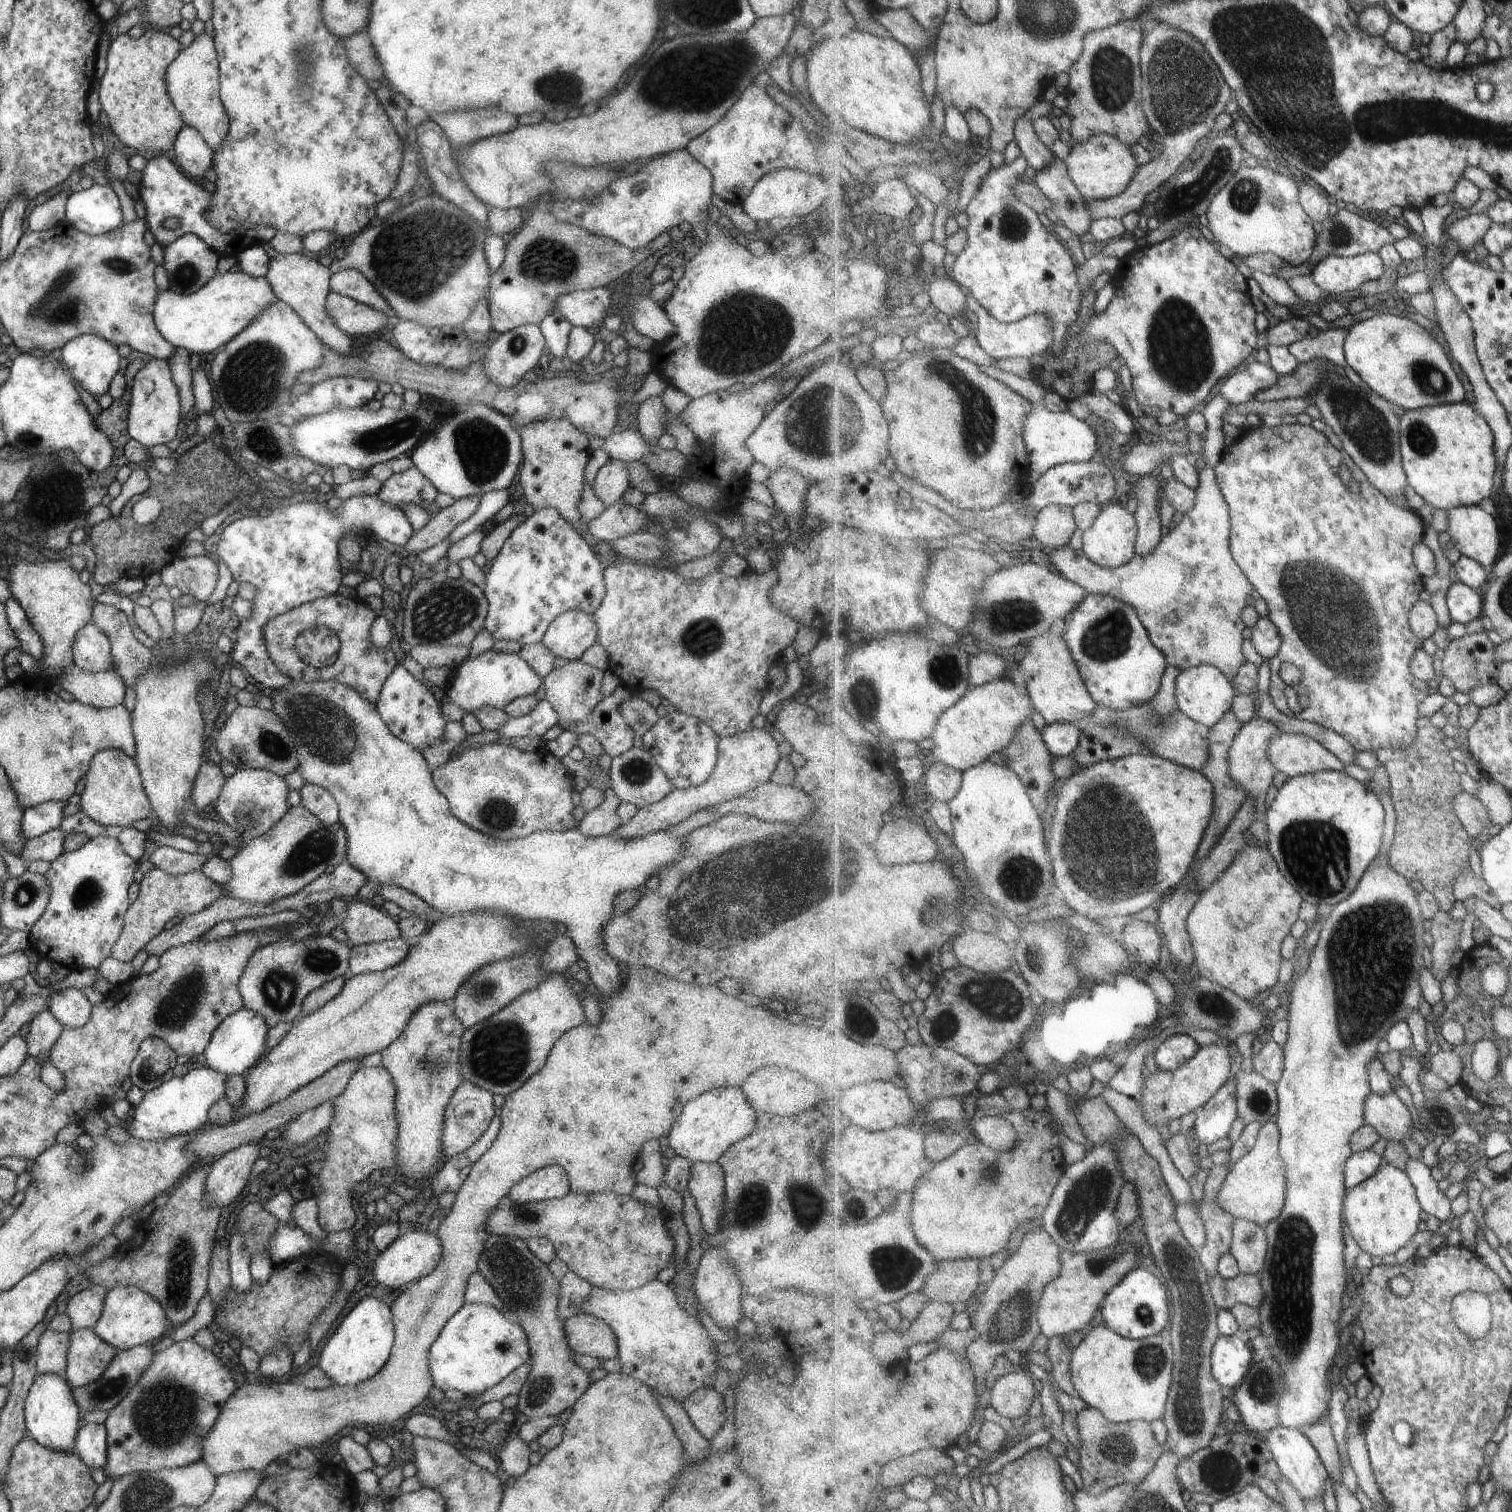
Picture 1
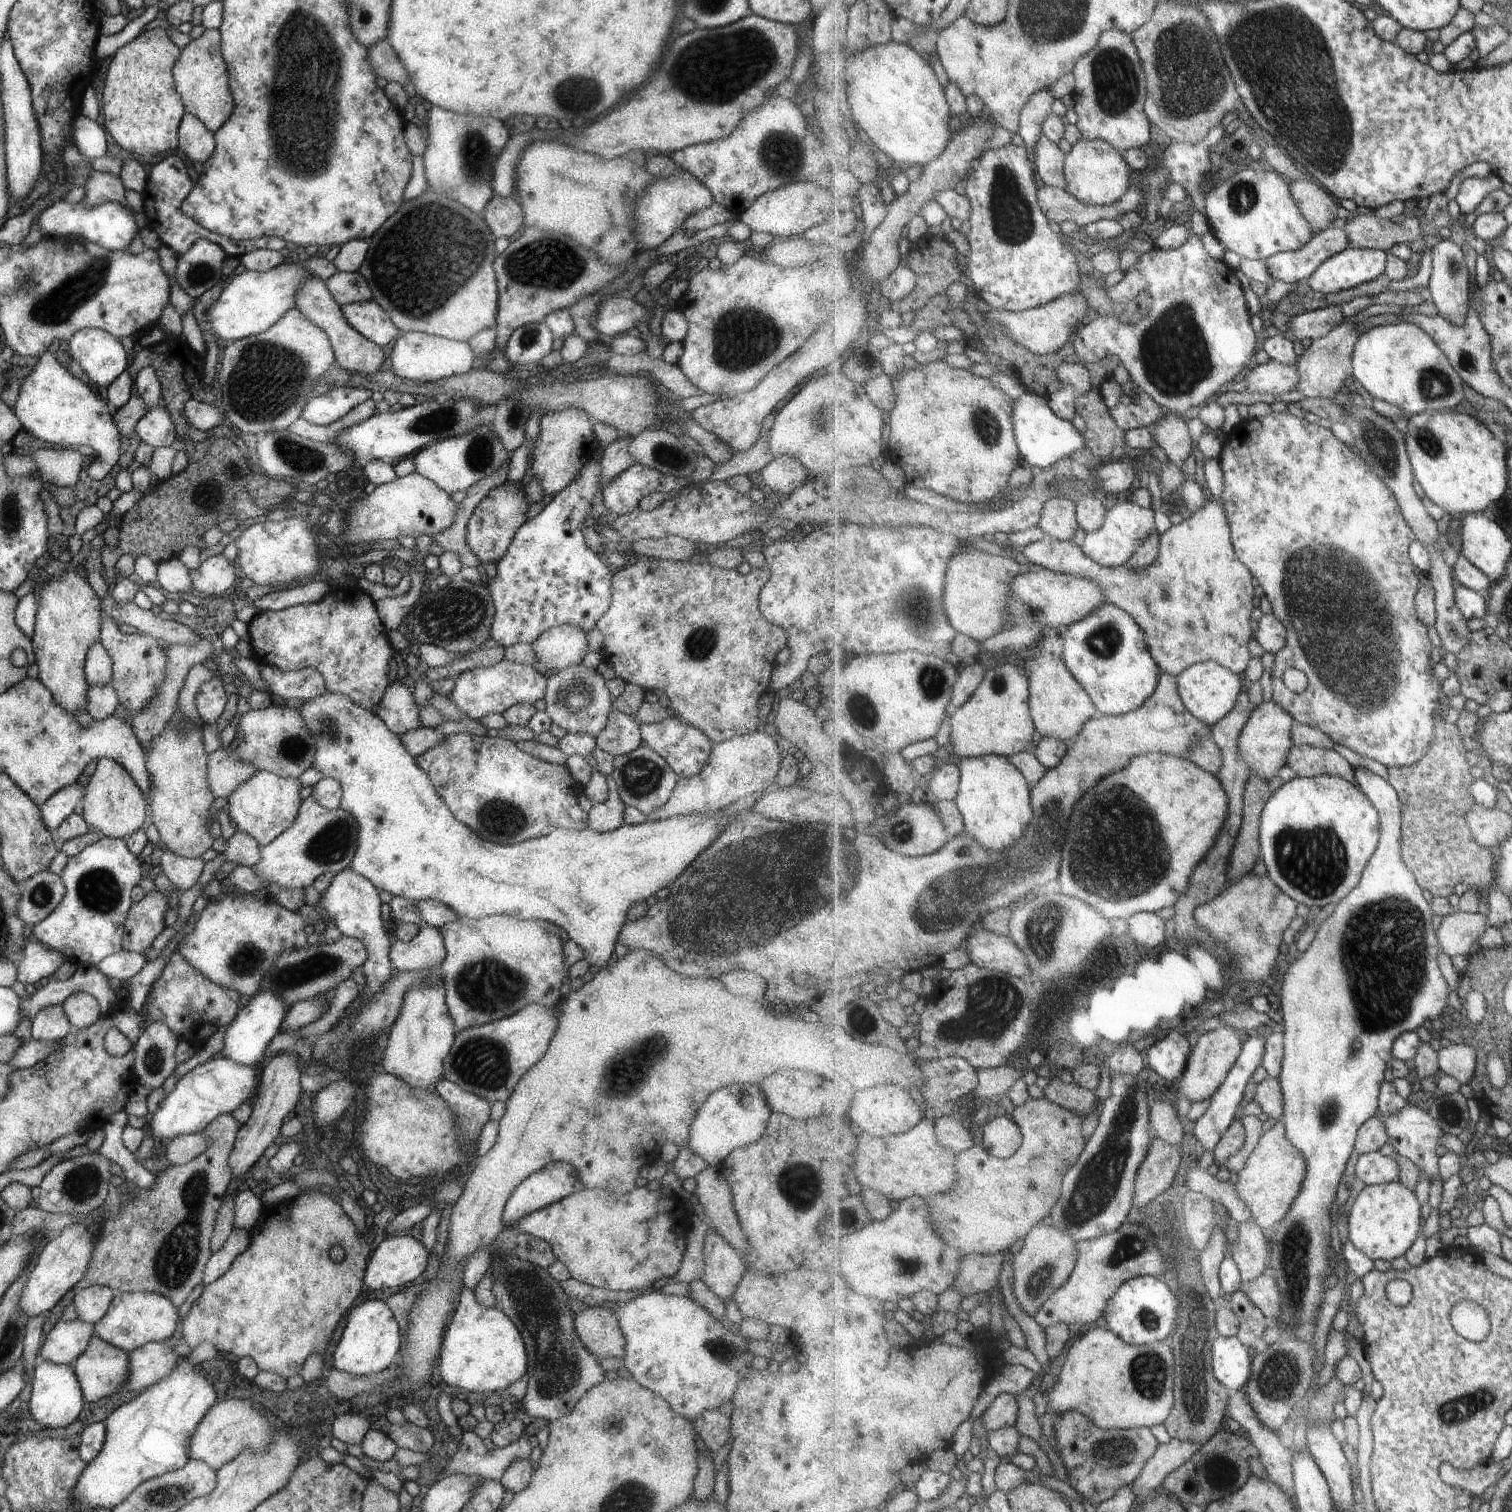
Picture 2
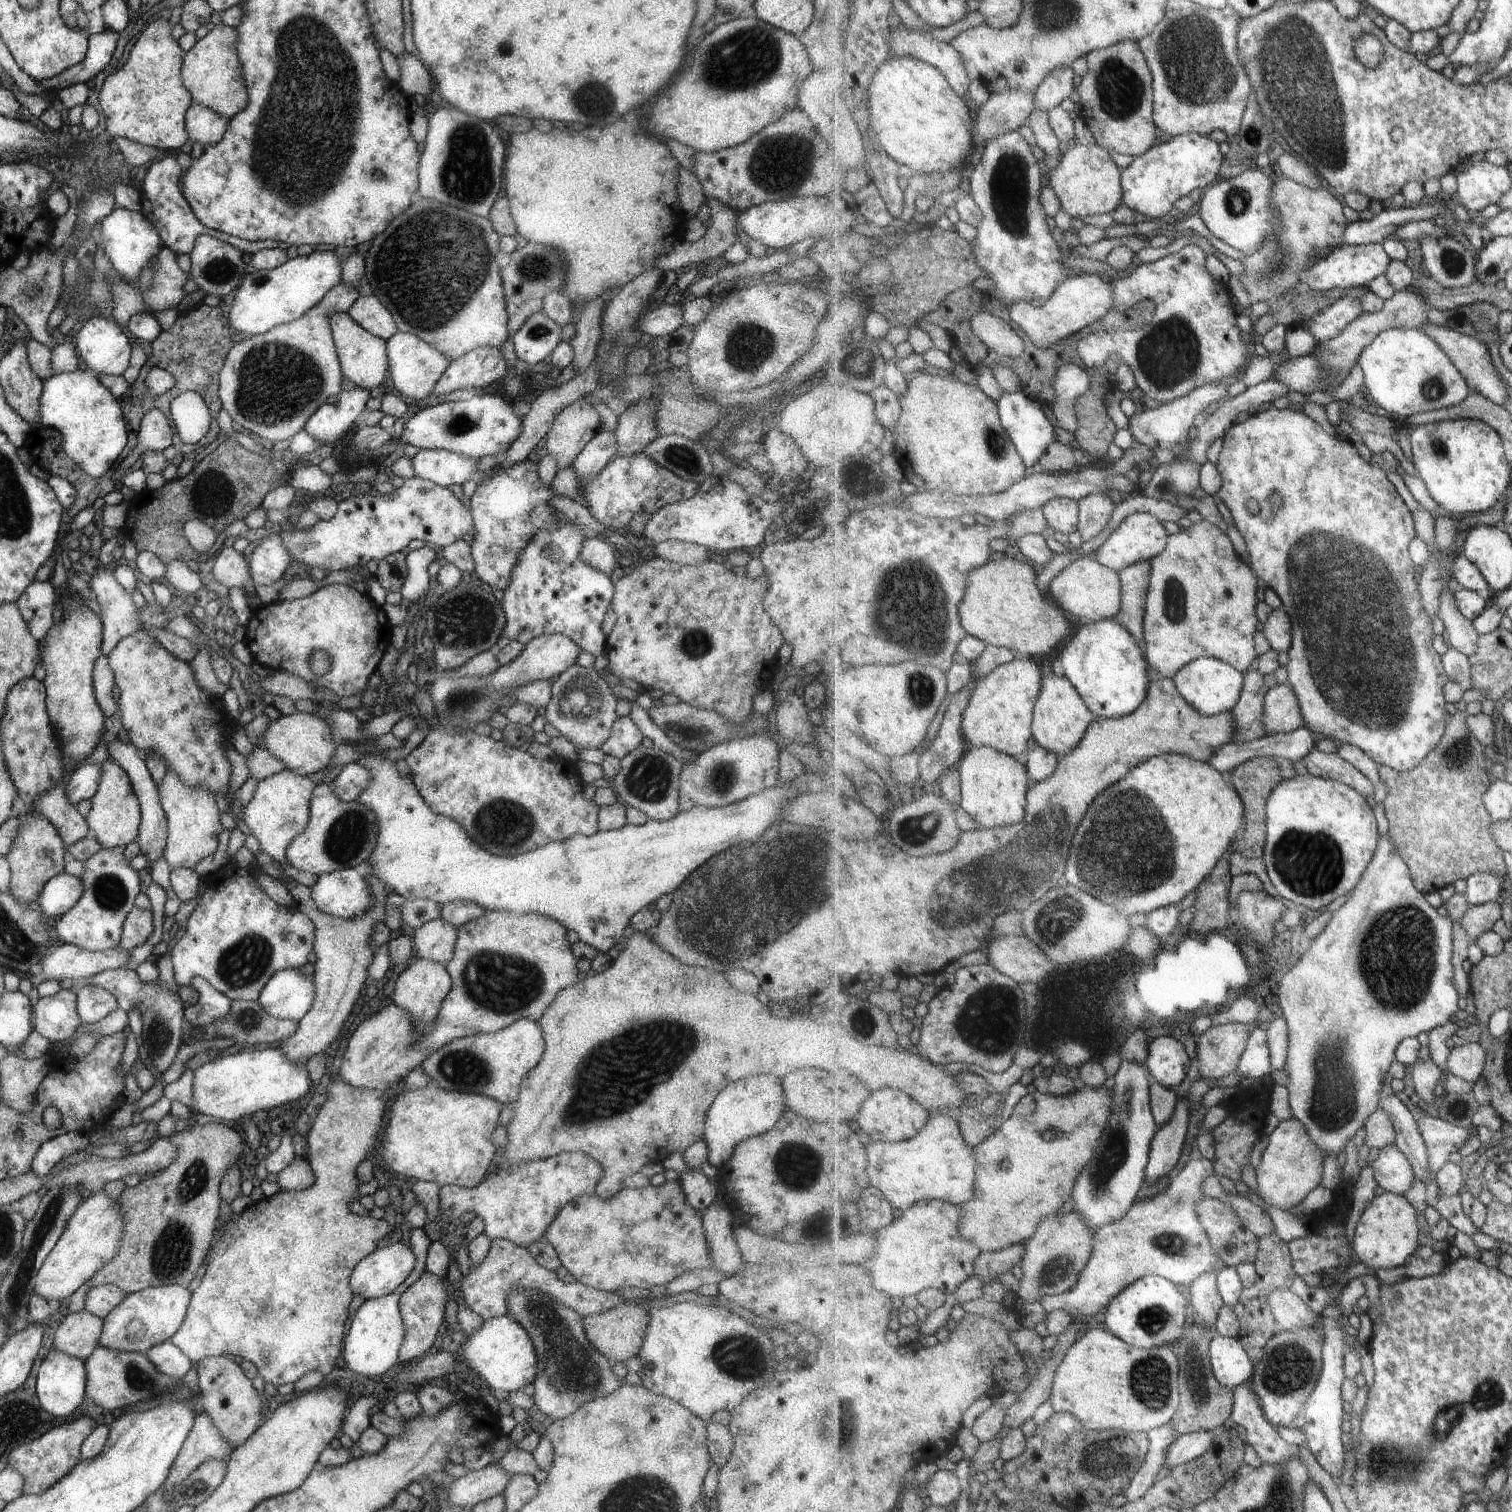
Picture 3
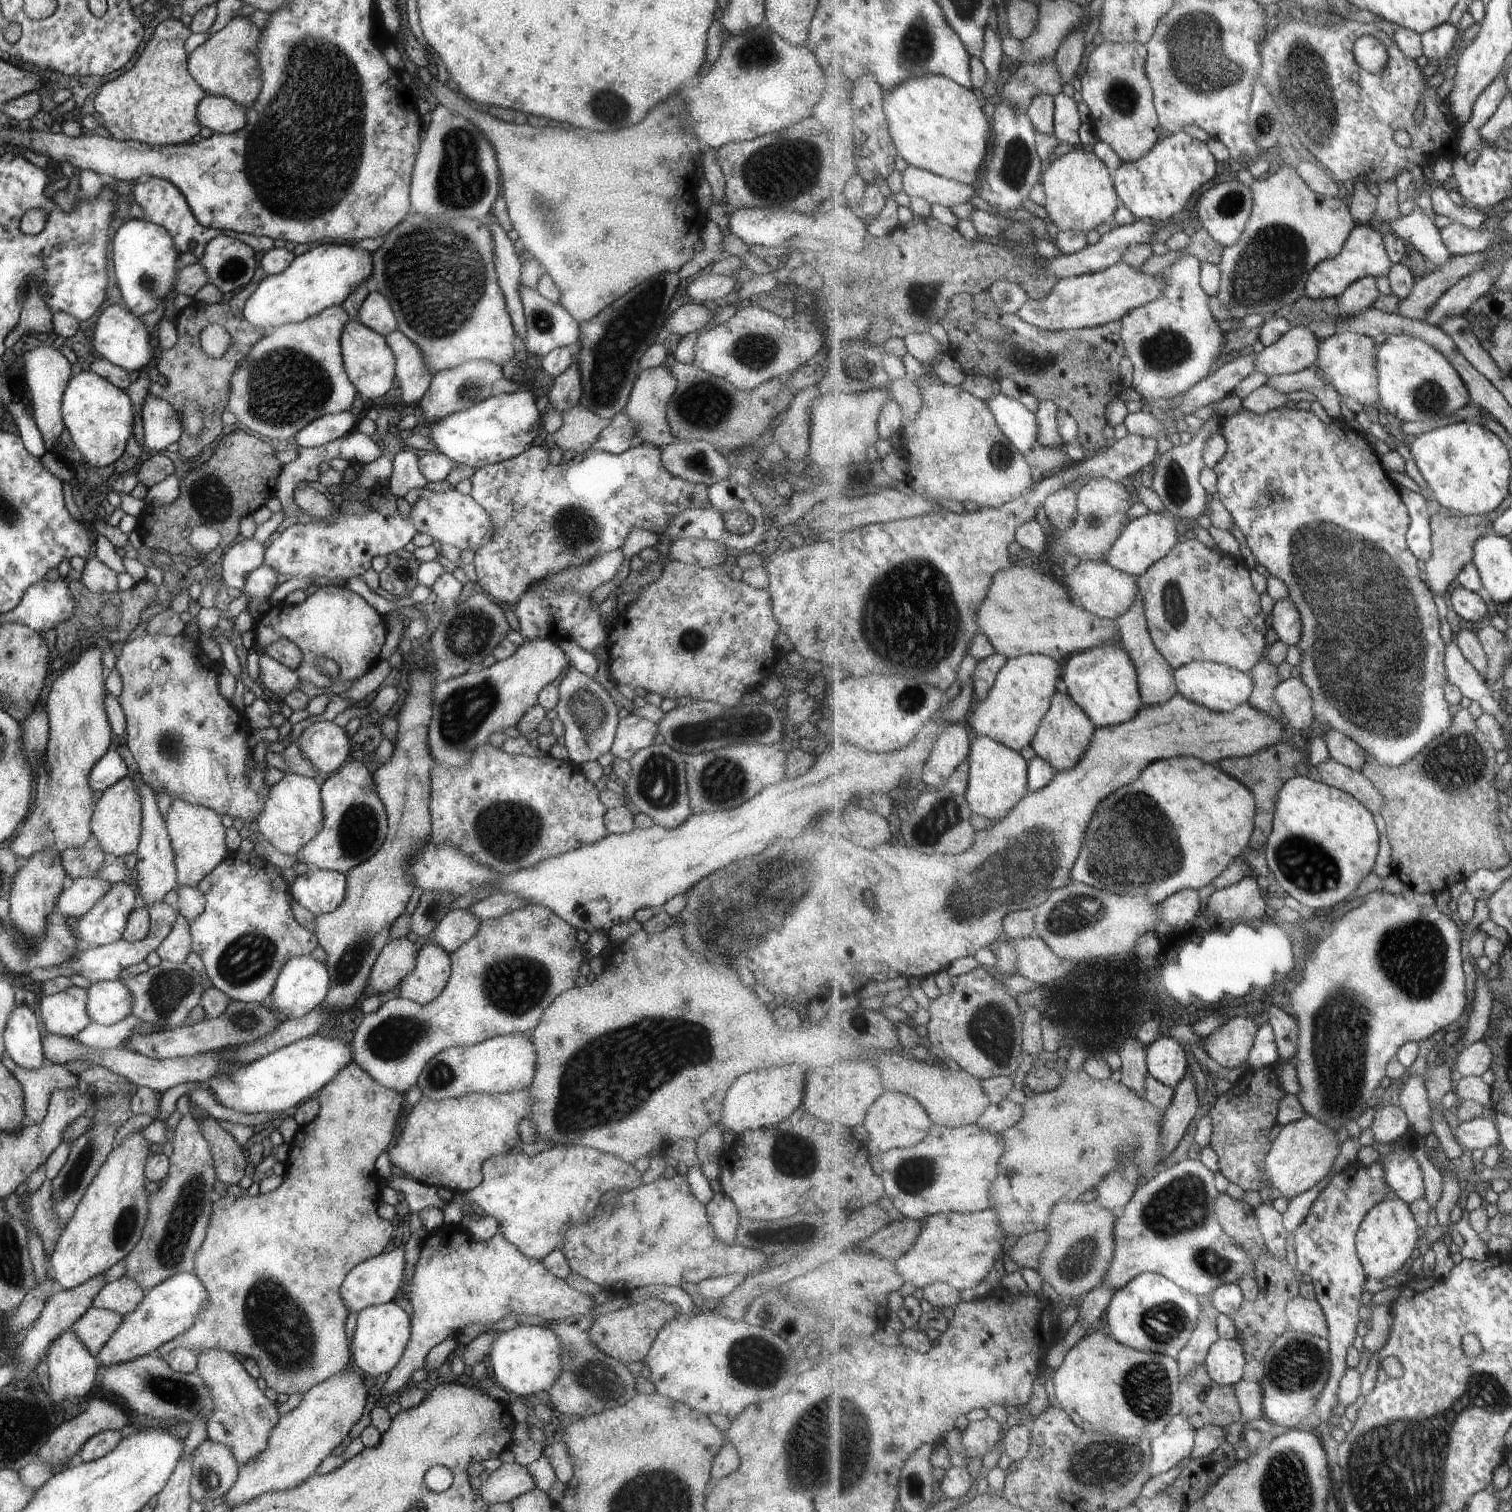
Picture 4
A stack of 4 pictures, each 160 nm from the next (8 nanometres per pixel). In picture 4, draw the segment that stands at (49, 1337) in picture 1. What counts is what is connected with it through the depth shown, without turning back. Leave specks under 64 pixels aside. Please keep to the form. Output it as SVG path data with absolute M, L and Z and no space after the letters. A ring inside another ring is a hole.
M89 1307L69 1328L95 1356L104 1342L113 1334L121 1322L122 1315L110 1310Z

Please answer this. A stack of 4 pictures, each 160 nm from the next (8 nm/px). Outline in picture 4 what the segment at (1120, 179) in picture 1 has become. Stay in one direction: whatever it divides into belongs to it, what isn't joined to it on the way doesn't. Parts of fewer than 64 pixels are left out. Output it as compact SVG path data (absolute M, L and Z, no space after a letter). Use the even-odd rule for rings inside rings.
M1071 148L1068 153L1055 159L1044 169L1042 180L1045 192L1045 210L1050 220L1061 231L1081 231L1091 233L1095 226L1113 221L1114 214L1121 204L1113 173L1094 153Z

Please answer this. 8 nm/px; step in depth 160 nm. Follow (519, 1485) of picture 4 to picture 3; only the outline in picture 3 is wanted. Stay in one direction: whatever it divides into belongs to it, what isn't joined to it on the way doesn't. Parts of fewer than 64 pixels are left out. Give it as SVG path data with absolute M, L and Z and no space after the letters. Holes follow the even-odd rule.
M491 1462L479 1470L471 1470L447 1486L446 1501L453 1506L470 1506L501 1494L512 1474Z

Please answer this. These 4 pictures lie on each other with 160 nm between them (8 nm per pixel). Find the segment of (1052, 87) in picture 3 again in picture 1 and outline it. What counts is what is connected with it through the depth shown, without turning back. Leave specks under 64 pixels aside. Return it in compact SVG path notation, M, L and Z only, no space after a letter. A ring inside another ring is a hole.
M1021 118L1015 126L1015 141L1020 148L1021 154L1028 160L1028 164L1036 171L1043 170L1045 166L1049 166L1055 155L1051 152L1035 134L1033 121L1027 118Z

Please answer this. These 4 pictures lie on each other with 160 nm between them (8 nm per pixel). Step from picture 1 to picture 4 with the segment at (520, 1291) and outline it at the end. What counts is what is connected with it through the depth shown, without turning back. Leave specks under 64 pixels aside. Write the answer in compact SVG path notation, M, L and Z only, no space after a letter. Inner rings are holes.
M595 1314L569 1315L560 1321L551 1321L551 1329L562 1344L559 1378L546 1391L549 1393L549 1408L555 1415L584 1417L602 1410L625 1404L635 1393L635 1377L621 1361L602 1353L588 1337Z

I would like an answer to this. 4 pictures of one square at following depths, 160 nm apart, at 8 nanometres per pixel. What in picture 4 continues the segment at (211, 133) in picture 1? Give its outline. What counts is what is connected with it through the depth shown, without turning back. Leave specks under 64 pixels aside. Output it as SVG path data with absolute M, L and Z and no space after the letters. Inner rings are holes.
M234 16L221 30L209 36L188 54L188 73L205 95L230 98L248 109L255 102L262 85L261 69L256 55L259 41L259 28L247 17Z

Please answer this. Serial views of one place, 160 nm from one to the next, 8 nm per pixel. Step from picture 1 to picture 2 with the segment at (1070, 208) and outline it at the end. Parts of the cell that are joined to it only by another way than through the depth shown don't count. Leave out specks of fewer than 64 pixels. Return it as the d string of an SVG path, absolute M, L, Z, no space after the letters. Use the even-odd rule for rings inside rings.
M1041 135L1034 148L1036 172L1050 187L1066 188L1066 153L1050 138Z

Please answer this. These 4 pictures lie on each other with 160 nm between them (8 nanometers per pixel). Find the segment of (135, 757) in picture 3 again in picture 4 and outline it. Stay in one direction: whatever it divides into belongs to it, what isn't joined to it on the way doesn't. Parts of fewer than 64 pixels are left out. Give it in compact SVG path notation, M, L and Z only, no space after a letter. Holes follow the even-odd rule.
M145 783L139 788L141 830L137 848L134 850L136 863L134 864L135 882L139 887L139 894L143 898L145 907L153 903L163 903L162 898L171 889L176 888L176 868L174 854L165 828L164 818L157 810L156 792Z

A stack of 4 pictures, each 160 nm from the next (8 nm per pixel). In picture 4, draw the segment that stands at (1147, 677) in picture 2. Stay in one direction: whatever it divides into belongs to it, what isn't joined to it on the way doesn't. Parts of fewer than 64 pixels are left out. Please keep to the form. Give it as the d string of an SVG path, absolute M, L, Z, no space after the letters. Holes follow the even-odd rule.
M1121 638L1100 647L1075 653L1063 664L1067 693L1092 718L1096 728L1120 725L1133 720L1144 706L1136 666Z

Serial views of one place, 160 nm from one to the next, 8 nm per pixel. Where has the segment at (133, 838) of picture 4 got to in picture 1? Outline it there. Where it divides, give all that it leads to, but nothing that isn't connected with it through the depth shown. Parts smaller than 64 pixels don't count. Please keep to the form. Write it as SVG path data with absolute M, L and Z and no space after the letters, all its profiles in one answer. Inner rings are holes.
M101 749L88 764L84 789L80 793L79 810L97 824L131 826L133 820L151 816L150 802L143 790L142 778L134 759L117 749Z

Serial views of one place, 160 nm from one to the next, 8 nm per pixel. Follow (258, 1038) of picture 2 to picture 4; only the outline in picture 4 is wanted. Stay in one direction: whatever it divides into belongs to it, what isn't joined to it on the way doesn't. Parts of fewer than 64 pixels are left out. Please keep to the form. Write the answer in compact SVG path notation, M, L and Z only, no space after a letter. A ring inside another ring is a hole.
M310 954L293 957L281 967L269 994L271 1008L280 1010L289 1019L303 1016L323 1002L329 990L329 981L327 967L323 961L313 959Z

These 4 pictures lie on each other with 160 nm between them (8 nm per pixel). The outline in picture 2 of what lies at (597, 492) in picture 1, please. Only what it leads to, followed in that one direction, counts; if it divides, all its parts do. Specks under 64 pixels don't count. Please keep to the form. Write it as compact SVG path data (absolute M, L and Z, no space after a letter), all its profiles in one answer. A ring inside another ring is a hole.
M616 438L602 450L600 458L600 484L599 489L610 481L611 477L617 476L625 467L635 463L633 457L627 452L626 444L631 440L624 438Z

